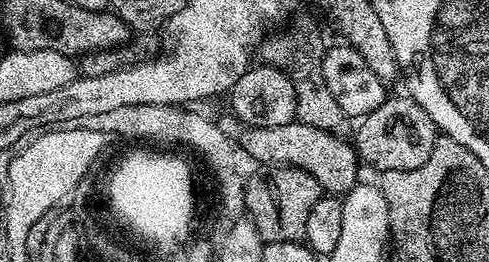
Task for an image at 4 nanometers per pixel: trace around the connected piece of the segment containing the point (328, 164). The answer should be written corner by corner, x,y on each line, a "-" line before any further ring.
230,111
218,114
215,120
220,130
232,141
238,141
243,135
243,149
253,160
259,161
255,163
292,165
301,171
309,171
309,175
313,175
313,179
317,179
319,186
328,194
345,195
360,180
359,154
356,153
354,144
346,136
317,131
317,127
309,127
297,119
281,127
268,129
245,128
240,118

